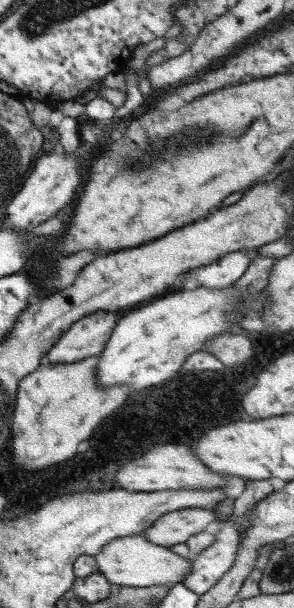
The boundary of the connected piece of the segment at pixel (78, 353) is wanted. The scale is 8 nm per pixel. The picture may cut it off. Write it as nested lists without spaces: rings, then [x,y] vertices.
[[[96,310],[79,319],[49,349],[44,362],[72,363],[97,356],[105,348],[119,318],[116,313]]]

